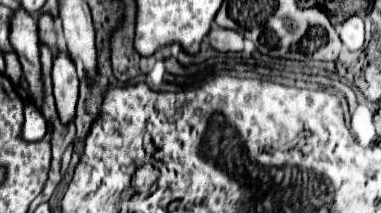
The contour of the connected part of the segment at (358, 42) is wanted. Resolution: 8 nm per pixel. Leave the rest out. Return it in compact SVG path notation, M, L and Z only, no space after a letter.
M350 16L340 26L340 40L348 50L360 50L364 44L364 20L360 16Z

